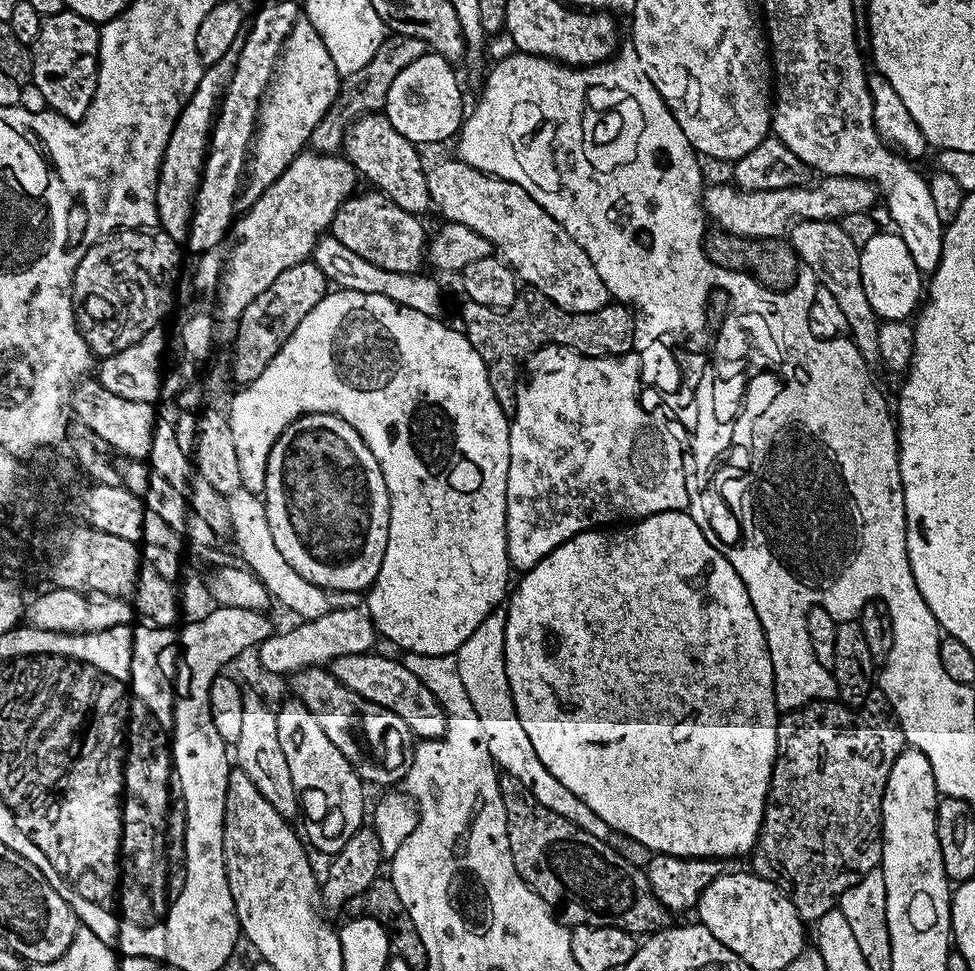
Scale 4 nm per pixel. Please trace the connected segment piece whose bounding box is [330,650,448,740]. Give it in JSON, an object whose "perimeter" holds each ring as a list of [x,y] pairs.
{"perimeter":[[[373,650],[362,654],[342,654],[332,660],[331,674],[338,678],[338,682],[342,682],[342,686],[346,686],[346,690],[354,690],[354,694],[366,698],[366,702],[374,702],[374,706],[382,706],[382,710],[398,714],[398,718],[402,718],[402,722],[406,722],[406,726],[412,731],[413,737],[420,740],[440,739],[446,730],[448,719],[438,698],[434,698],[434,694],[430,694],[430,690],[422,686],[418,674],[410,674],[410,670],[406,670],[403,659],[391,660],[378,653],[379,651]]]}

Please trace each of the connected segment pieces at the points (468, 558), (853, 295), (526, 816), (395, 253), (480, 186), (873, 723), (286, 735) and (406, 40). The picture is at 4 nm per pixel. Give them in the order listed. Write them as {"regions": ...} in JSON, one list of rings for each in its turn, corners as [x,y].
{"regions":[[[[343,290],[329,291],[328,295],[322,298],[322,302],[318,302],[318,306],[314,306],[314,310],[310,310],[310,314],[306,314],[306,318],[302,318],[302,322],[298,322],[298,330],[294,330],[294,334],[290,334],[290,338],[282,346],[282,350],[278,350],[278,354],[274,354],[270,366],[266,366],[266,370],[262,370],[262,374],[258,374],[258,378],[254,378],[254,382],[243,385],[239,389],[240,393],[233,398],[232,405],[226,408],[230,430],[234,434],[234,451],[238,453],[238,471],[242,474],[240,487],[246,489],[247,492],[255,492],[257,494],[263,493],[264,490],[264,475],[268,465],[268,455],[274,446],[274,442],[288,429],[288,425],[293,424],[298,417],[321,412],[322,414],[330,414],[331,416],[342,418],[350,426],[354,426],[354,430],[358,430],[358,434],[366,442],[368,449],[374,454],[374,458],[386,478],[386,490],[390,494],[390,534],[386,542],[386,558],[382,558],[382,570],[378,570],[378,578],[372,583],[371,588],[367,589],[366,597],[368,596],[368,601],[366,601],[366,607],[372,616],[372,623],[375,624],[377,633],[383,639],[385,636],[390,643],[404,648],[403,651],[405,653],[417,652],[423,656],[450,656],[456,653],[462,646],[462,642],[466,642],[466,638],[470,638],[470,634],[474,634],[474,630],[478,630],[482,618],[486,618],[486,614],[490,614],[495,608],[501,607],[510,592],[510,584],[508,588],[510,565],[508,563],[508,547],[506,546],[506,478],[508,477],[508,463],[510,462],[510,438],[508,437],[510,416],[507,411],[504,413],[504,408],[500,405],[500,400],[496,397],[495,390],[492,389],[492,380],[488,377],[489,365],[482,360],[478,350],[474,350],[474,346],[468,341],[468,337],[464,335],[459,327],[451,328],[450,325],[443,324],[442,321],[443,319],[435,316],[418,314],[418,310],[410,310],[382,294],[362,294],[361,292],[345,292]]],[[[797,220],[790,228],[790,243],[792,249],[799,254],[801,265],[816,275],[819,287],[834,294],[842,314],[846,314],[850,339],[862,354],[865,364],[879,365],[878,334],[881,321],[866,299],[866,290],[862,288],[861,247],[850,240],[842,224],[835,220]]],[[[501,775],[500,793],[506,810],[510,854],[514,858],[514,866],[522,879],[547,902],[561,924],[610,926],[633,934],[651,934],[669,927],[670,913],[662,906],[662,902],[658,902],[658,898],[654,898],[647,871],[627,864],[612,849],[609,841],[594,838],[586,834],[586,830],[574,826],[574,822],[566,822],[566,818],[554,814],[554,810],[546,810],[546,806],[542,806],[542,802],[538,802],[538,798],[534,798],[518,778]]],[[[379,190],[367,191],[354,194],[340,207],[338,214],[334,214],[330,235],[338,238],[338,242],[352,253],[366,258],[366,262],[374,262],[374,266],[382,270],[421,271],[426,260],[426,232],[424,236],[421,217],[402,210],[402,206]]],[[[459,158],[444,160],[433,168],[431,165],[427,173],[431,207],[437,208],[447,223],[465,224],[482,234],[527,287],[538,289],[568,312],[597,312],[610,302],[606,286],[598,278],[598,270],[594,270],[586,250],[522,186],[486,174]]],[[[874,690],[868,695],[863,704],[852,707],[847,704],[841,704],[835,699],[817,700],[811,704],[804,705],[803,708],[793,708],[785,711],[776,721],[776,757],[772,767],[772,777],[768,787],[768,800],[764,804],[764,817],[760,833],[756,839],[756,844],[752,847],[750,853],[751,871],[756,875],[774,882],[794,902],[801,920],[805,922],[815,922],[822,918],[831,908],[837,907],[840,902],[840,896],[846,894],[850,886],[862,882],[866,874],[877,871],[882,858],[884,849],[884,837],[882,835],[882,821],[880,811],[884,801],[884,791],[886,782],[890,778],[890,770],[894,762],[906,750],[906,741],[904,732],[900,729],[899,723],[890,715],[886,707],[883,691]]],[[[289,699],[289,704],[284,709],[276,712],[278,722],[278,742],[282,745],[282,754],[286,754],[286,762],[290,766],[290,778],[294,778],[294,790],[300,798],[299,811],[304,812],[304,832],[307,843],[312,844],[320,852],[335,854],[350,842],[350,838],[361,828],[366,820],[366,804],[364,808],[365,785],[362,783],[360,775],[342,758],[338,746],[326,738],[322,726],[318,726],[318,718],[310,714],[299,700]]],[[[409,36],[392,38],[377,50],[374,58],[370,58],[370,62],[366,62],[366,66],[362,70],[343,77],[340,93],[336,96],[335,102],[330,106],[330,110],[326,110],[322,122],[318,122],[318,126],[314,126],[314,134],[310,141],[311,151],[339,153],[343,149],[348,127],[359,116],[380,112],[390,94],[390,86],[394,86],[394,78],[398,78],[398,74],[402,74],[402,70],[406,70],[406,66],[410,66],[410,62],[422,58],[428,51],[428,44],[418,38]]]]}

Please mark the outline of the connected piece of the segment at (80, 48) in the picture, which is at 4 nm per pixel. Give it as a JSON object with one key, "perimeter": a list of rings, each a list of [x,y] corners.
{"perimeter":[[[67,10],[43,17],[38,38],[31,44],[31,84],[42,90],[49,109],[78,121],[90,110],[100,69],[100,28],[93,21]]]}

